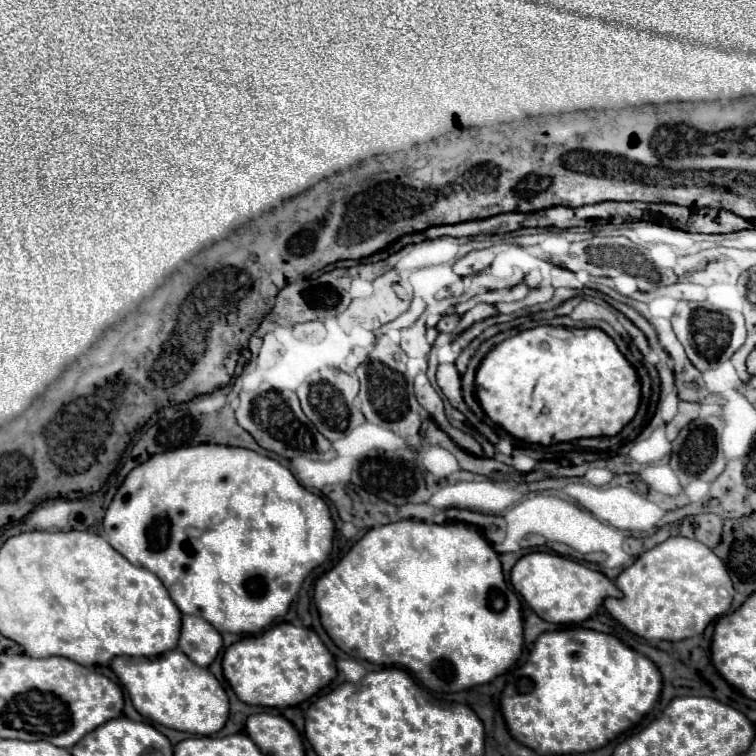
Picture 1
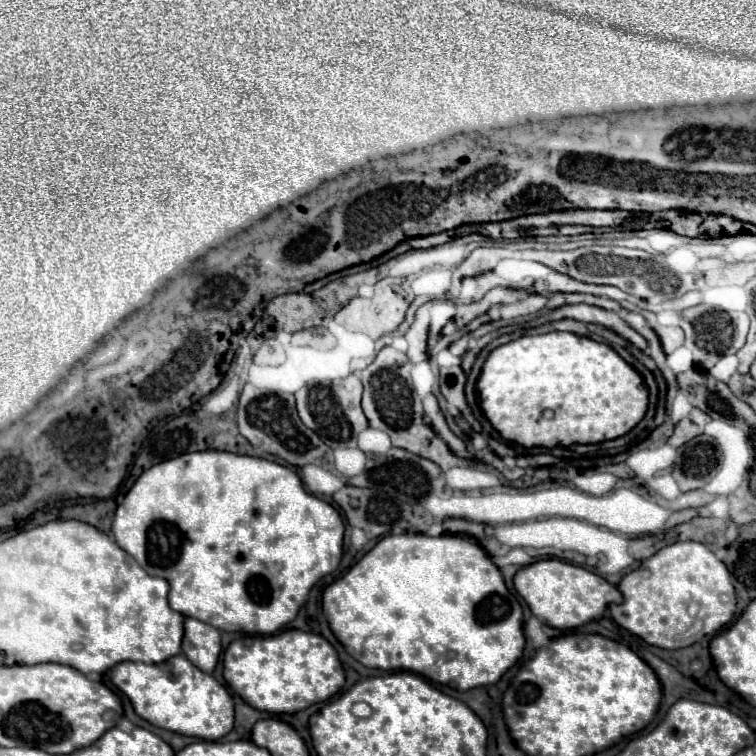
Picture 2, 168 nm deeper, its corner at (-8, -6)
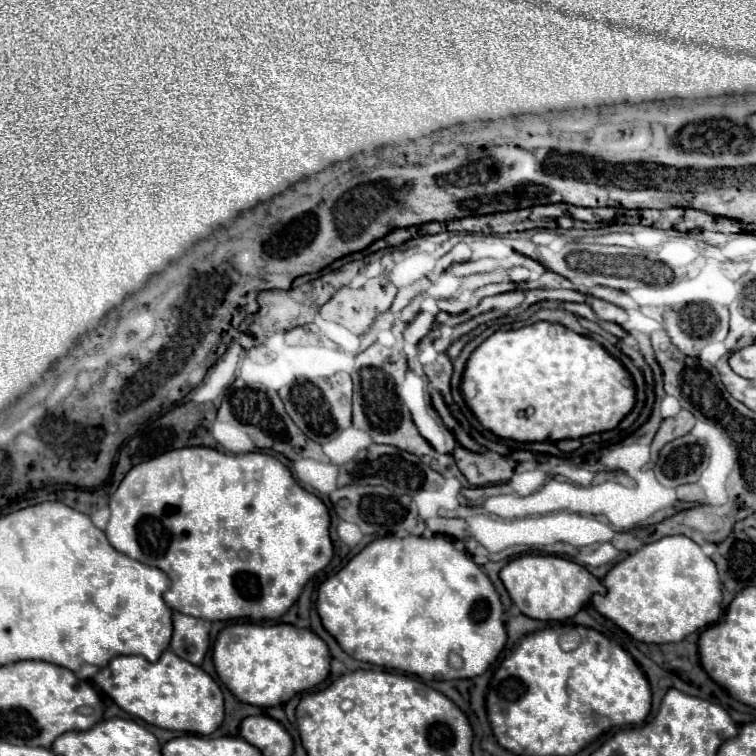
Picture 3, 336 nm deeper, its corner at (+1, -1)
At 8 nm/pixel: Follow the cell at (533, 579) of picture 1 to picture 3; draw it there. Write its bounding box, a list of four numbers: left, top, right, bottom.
[500,555,606,621]

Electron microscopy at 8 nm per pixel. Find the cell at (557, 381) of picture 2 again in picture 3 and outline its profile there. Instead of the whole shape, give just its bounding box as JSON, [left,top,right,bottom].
[462,321,634,443]

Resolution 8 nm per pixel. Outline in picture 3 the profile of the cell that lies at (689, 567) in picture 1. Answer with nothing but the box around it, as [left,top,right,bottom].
[592,535,722,643]

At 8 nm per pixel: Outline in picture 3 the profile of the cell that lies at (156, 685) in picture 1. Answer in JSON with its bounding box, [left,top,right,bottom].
[94,649,224,735]

